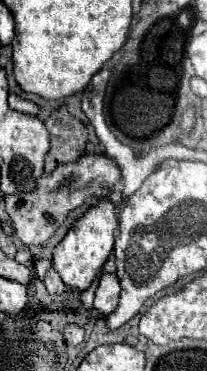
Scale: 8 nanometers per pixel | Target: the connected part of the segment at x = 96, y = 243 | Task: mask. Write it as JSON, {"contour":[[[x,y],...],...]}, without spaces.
{"contour":[[[98,201],[88,213],[84,213],[66,233],[66,237],[56,245],[52,255],[52,265],[62,277],[64,285],[76,291],[86,291],[94,277],[100,273],[100,267],[106,263],[108,255],[114,249],[114,235],[118,229],[116,205],[110,201]]]}

